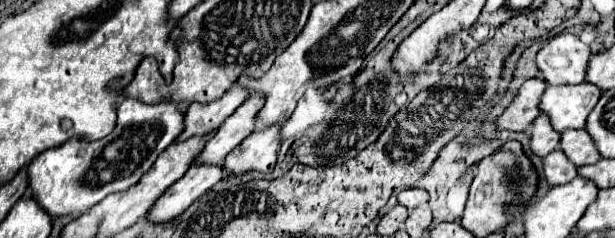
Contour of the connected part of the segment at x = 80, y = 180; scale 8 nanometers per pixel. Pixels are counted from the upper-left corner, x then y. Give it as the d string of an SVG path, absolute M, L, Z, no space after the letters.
M125 97L117 107L117 125L107 137L99 141L71 139L59 149L47 149L33 157L27 165L27 193L51 217L79 215L109 193L135 185L155 163L157 155L175 141L179 129L183 129L183 113L177 103L147 105Z

